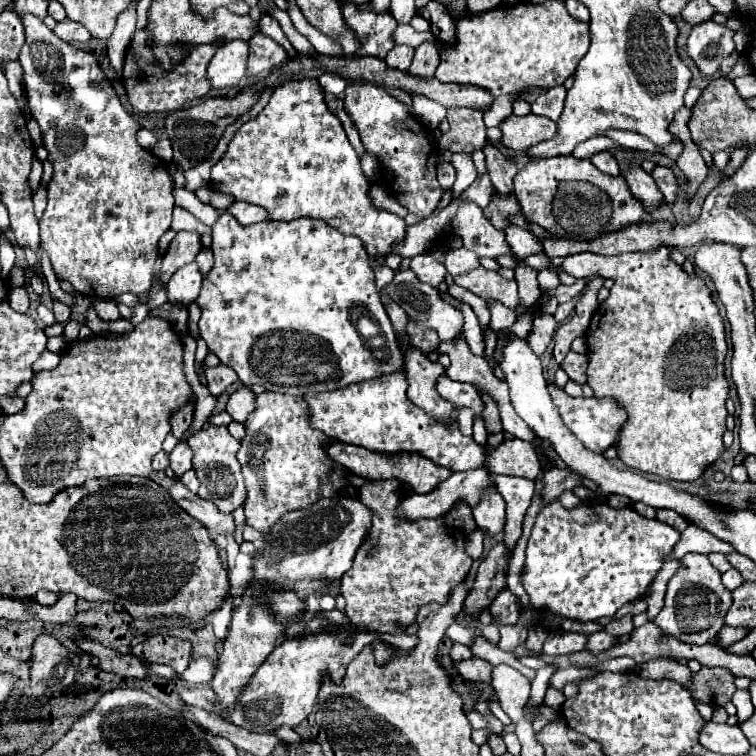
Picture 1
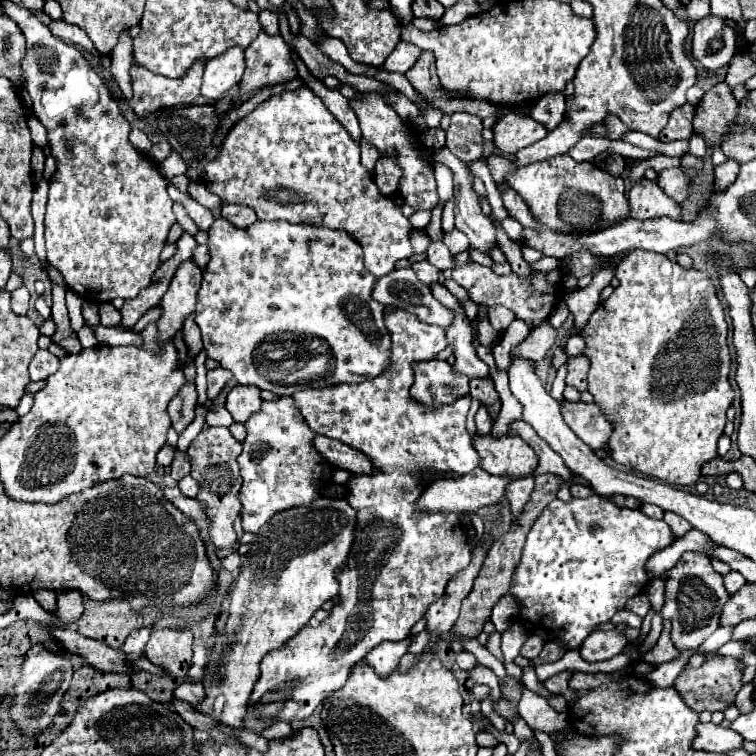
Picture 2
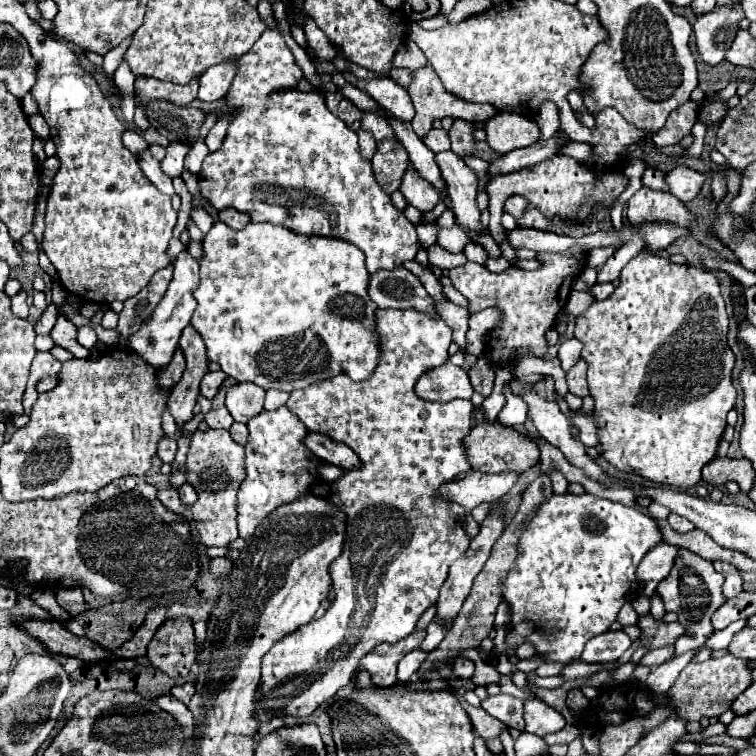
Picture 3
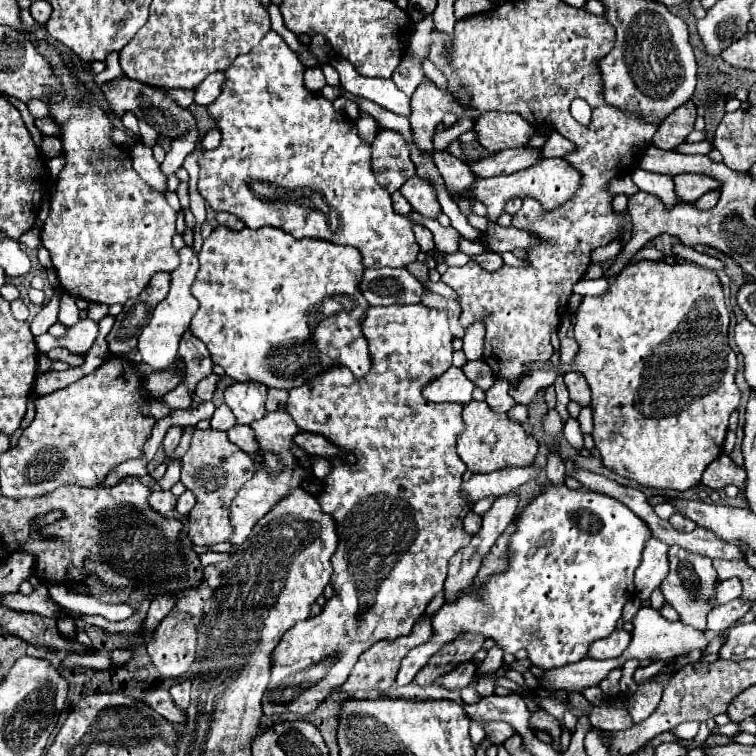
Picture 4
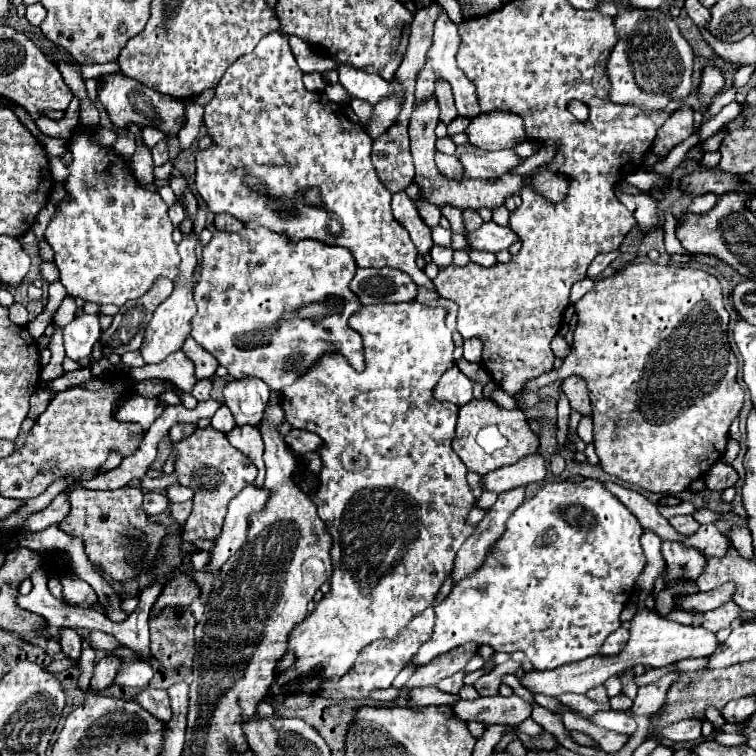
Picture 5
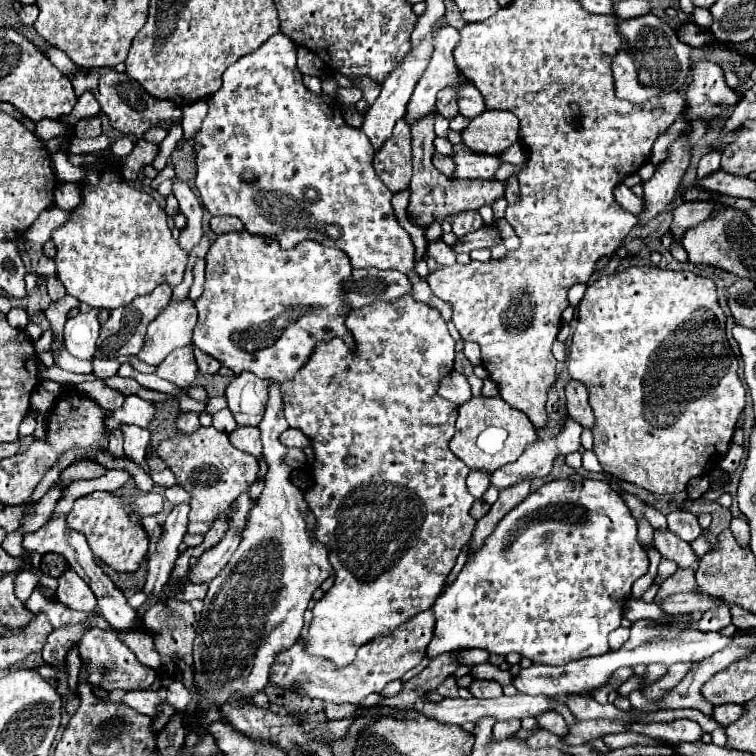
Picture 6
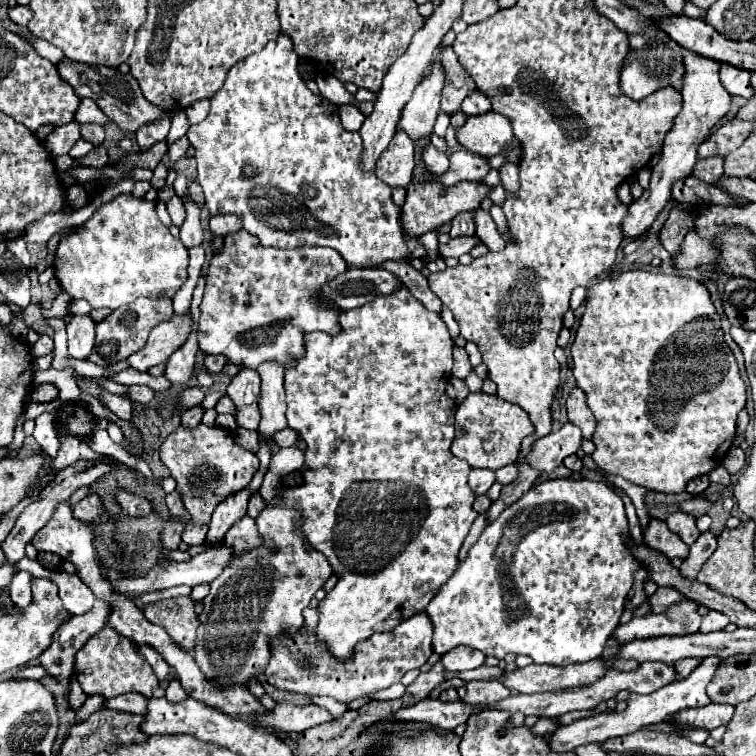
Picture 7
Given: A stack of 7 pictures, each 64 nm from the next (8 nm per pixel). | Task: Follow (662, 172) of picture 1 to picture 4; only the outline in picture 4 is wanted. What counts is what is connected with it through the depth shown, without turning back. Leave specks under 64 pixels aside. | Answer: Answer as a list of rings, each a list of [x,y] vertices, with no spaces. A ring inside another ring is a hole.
[[[678,174],[678,176],[674,176],[674,186],[676,186],[674,188],[676,196],[680,200],[694,202],[710,190],[720,190],[722,182],[712,176],[706,176],[706,174]]]

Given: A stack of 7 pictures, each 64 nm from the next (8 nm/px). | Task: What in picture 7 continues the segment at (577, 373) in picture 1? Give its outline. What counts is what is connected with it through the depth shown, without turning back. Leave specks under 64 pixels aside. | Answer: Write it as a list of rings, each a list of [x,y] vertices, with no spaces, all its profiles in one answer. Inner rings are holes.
[[[574,388],[566,400],[566,408],[568,408],[568,420],[572,424],[576,424],[582,430],[582,438],[590,440],[596,428],[596,420],[590,412],[590,408],[586,406],[586,394],[580,388]]]

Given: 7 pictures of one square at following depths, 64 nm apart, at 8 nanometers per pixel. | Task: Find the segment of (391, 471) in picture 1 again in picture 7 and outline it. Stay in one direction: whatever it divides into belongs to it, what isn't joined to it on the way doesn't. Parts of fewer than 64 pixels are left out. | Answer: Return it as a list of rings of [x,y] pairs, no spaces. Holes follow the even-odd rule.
[[[286,428],[284,432],[278,432],[278,434],[276,434],[276,444],[278,444],[280,448],[294,446],[296,440],[298,440],[298,434],[296,434],[292,428]]]

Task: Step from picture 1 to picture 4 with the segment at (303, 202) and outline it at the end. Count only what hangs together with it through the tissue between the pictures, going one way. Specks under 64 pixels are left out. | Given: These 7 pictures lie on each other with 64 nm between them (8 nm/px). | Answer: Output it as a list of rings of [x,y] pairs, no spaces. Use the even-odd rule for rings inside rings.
[[[270,30],[256,48],[252,48],[248,54],[238,56],[232,66],[226,70],[226,82],[222,86],[220,96],[208,106],[208,114],[214,120],[216,128],[222,134],[222,142],[218,148],[214,150],[204,150],[198,158],[198,166],[200,166],[200,180],[198,180],[198,192],[202,194],[202,198],[208,202],[208,206],[214,212],[230,212],[234,216],[238,216],[248,228],[260,228],[260,226],[274,226],[280,228],[296,238],[318,238],[318,240],[328,240],[332,244],[344,244],[344,246],[354,246],[360,250],[362,254],[362,264],[364,268],[382,268],[382,266],[392,266],[392,268],[406,268],[408,264],[412,264],[420,252],[416,240],[414,240],[414,232],[412,232],[412,222],[400,214],[396,214],[392,210],[392,202],[390,202],[390,194],[376,182],[372,166],[370,166],[370,144],[364,142],[358,136],[358,128],[356,124],[344,116],[342,112],[336,112],[332,102],[326,100],[322,94],[314,94],[308,92],[302,84],[302,74],[304,67],[298,60],[298,56],[288,48],[288,44],[274,32]]]

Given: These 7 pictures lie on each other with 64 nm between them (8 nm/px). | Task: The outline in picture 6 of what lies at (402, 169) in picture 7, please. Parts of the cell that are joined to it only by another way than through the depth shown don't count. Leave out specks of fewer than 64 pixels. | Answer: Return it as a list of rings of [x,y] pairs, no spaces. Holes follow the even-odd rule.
[[[404,120],[394,126],[392,138],[374,156],[374,170],[378,178],[392,190],[400,192],[408,188],[412,176],[412,152],[410,152],[410,128]]]

